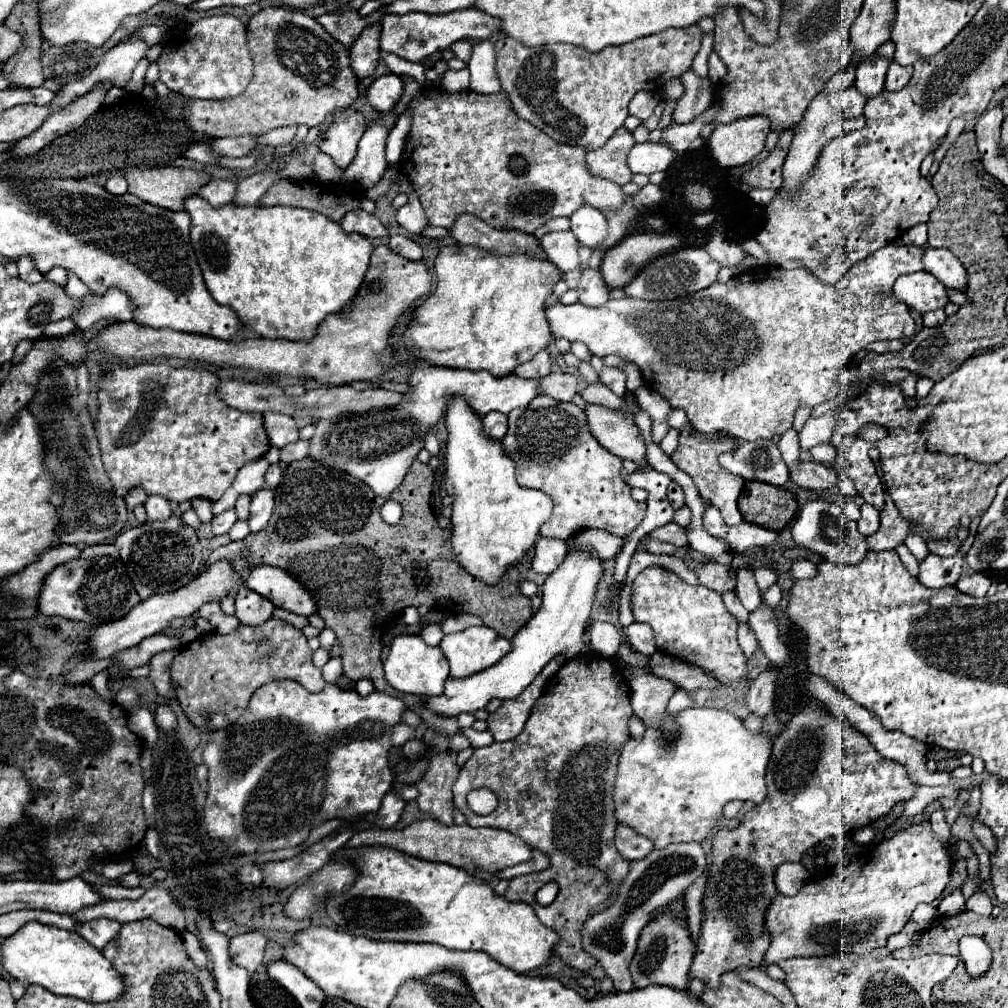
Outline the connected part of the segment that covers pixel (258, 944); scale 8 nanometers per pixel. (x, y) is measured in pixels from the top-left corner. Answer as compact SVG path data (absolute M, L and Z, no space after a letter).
M248 932L248 934L238 934L230 938L228 952L234 964L246 968L248 972L256 972L258 966L262 964L264 948L266 948L266 938L258 932Z

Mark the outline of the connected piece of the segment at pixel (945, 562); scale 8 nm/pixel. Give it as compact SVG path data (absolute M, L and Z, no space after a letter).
M976 516L970 522L970 534L968 538L962 542L960 552L952 558L944 558L938 554L928 554L924 560L920 560L920 568L918 568L918 582L928 586L928 588L942 588L942 586L952 586L956 584L956 580L960 578L962 572L962 558L966 556L968 548L974 542L976 530L981 517Z

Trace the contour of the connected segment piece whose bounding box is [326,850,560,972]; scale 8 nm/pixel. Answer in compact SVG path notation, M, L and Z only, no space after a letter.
M350 850L342 854L356 862L360 878L352 890L340 894L340 898L332 898L326 912L342 930L350 934L390 942L432 942L448 950L482 950L514 972L530 972L546 966L556 944L560 942L556 930L548 930L548 926L536 918L532 906L498 896L488 882L470 876L464 868L408 858L408 854L396 854L396 850Z

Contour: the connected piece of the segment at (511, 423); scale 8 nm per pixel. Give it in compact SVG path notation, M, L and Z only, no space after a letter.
M540 396L534 398L524 410L512 410L508 414L508 434L504 436L502 446L516 464L518 484L524 488L542 490L554 502L554 514L548 522L544 522L540 530L542 538L560 538L568 542L572 536L586 528L602 528L616 536L628 536L644 520L646 504L632 500L630 486L622 480L622 458L610 454L592 436L586 414L576 404L566 404L550 396Z

